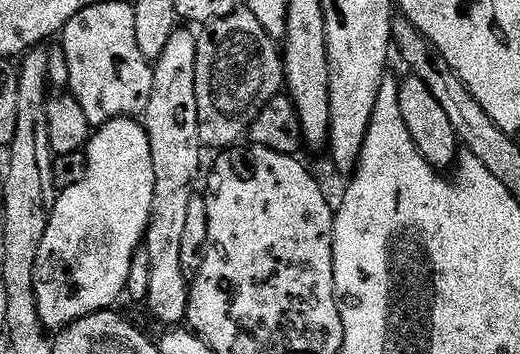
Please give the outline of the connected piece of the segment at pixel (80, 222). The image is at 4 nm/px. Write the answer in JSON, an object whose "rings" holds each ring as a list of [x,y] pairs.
{"rings":[[[116,117],[114,121],[100,126],[90,136],[87,146],[87,160],[80,181],[58,192],[57,202],[51,211],[51,219],[47,223],[47,235],[43,235],[43,244],[39,246],[39,259],[35,259],[35,295],[37,296],[37,311],[39,319],[45,324],[46,330],[60,331],[66,325],[73,325],[92,313],[104,313],[112,310],[113,305],[126,292],[127,275],[131,275],[131,259],[145,240],[145,229],[151,219],[151,203],[155,195],[155,163],[151,163],[151,143],[145,134],[145,126],[140,120],[132,117]]]}

